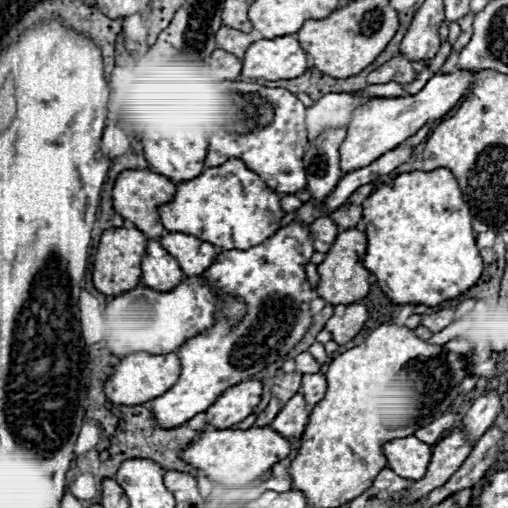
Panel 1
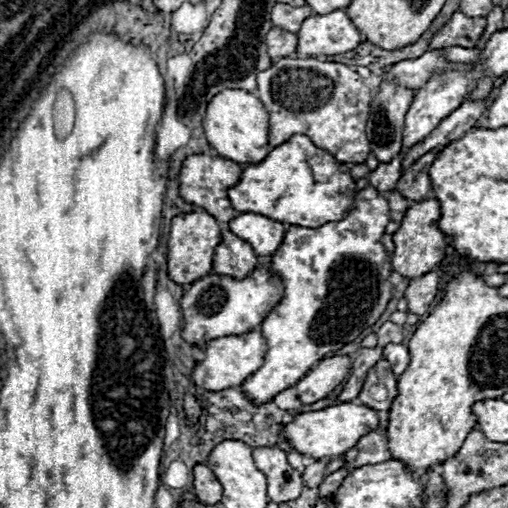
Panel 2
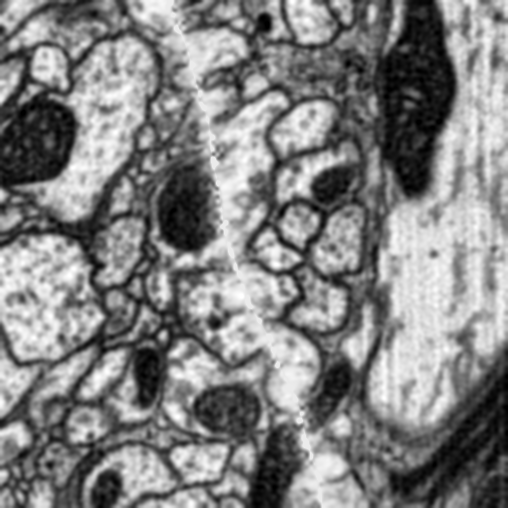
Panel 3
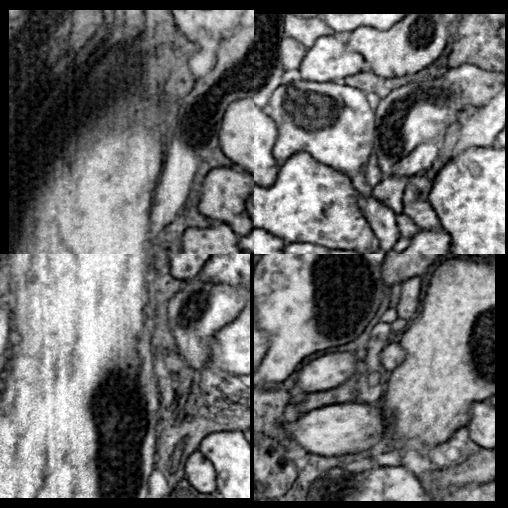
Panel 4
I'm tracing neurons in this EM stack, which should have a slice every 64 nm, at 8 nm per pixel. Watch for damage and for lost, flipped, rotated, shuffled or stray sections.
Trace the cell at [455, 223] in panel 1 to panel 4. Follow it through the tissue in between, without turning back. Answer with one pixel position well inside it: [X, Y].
[499, 222]

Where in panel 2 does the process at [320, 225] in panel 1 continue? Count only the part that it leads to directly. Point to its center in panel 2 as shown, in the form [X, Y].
[398, 205]

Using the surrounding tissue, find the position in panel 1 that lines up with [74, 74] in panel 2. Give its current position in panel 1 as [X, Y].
[16, 77]

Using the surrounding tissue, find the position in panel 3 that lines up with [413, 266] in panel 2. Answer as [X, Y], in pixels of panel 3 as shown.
[126, 227]

